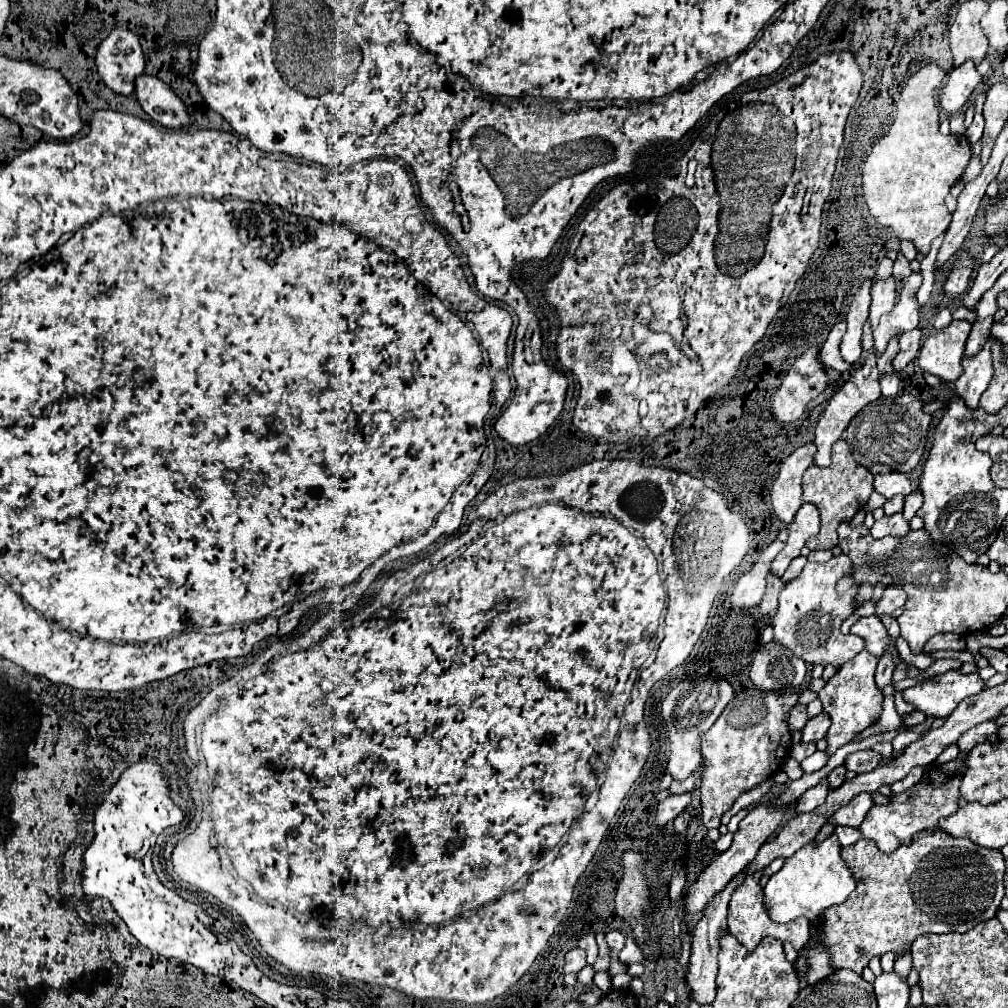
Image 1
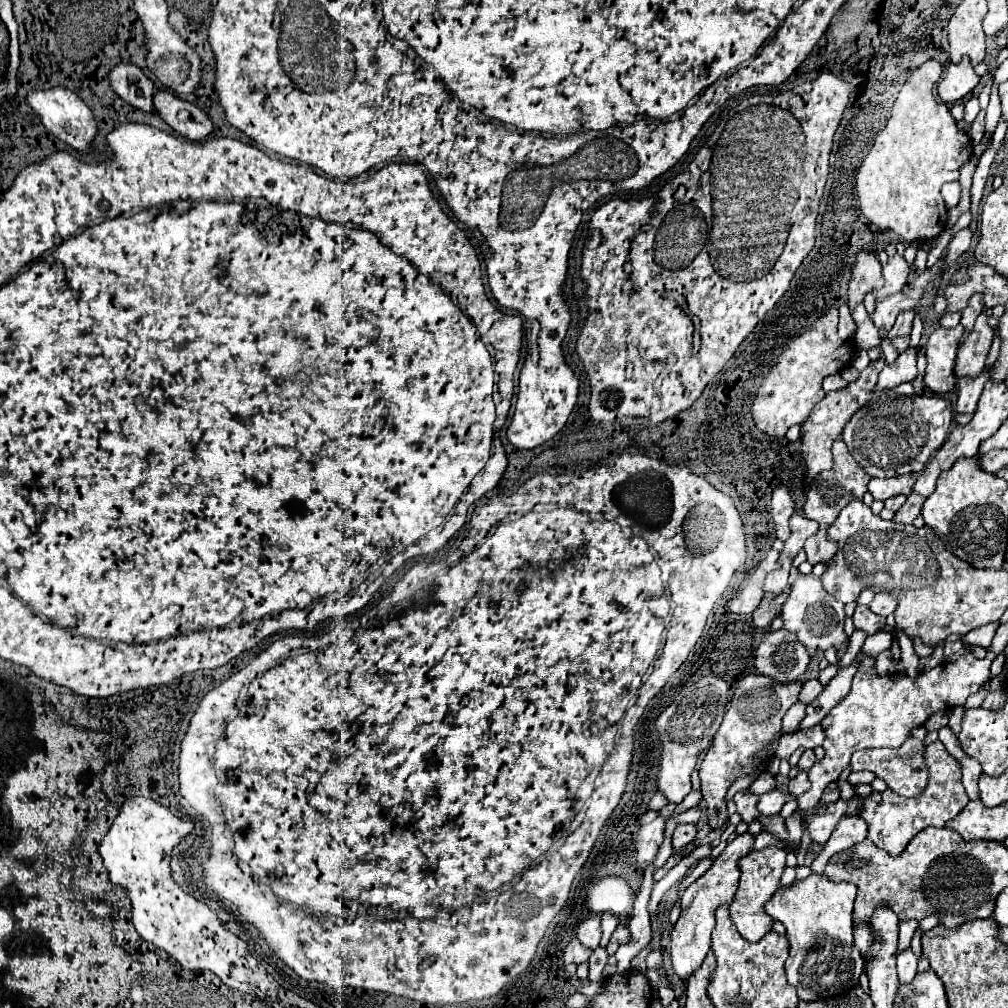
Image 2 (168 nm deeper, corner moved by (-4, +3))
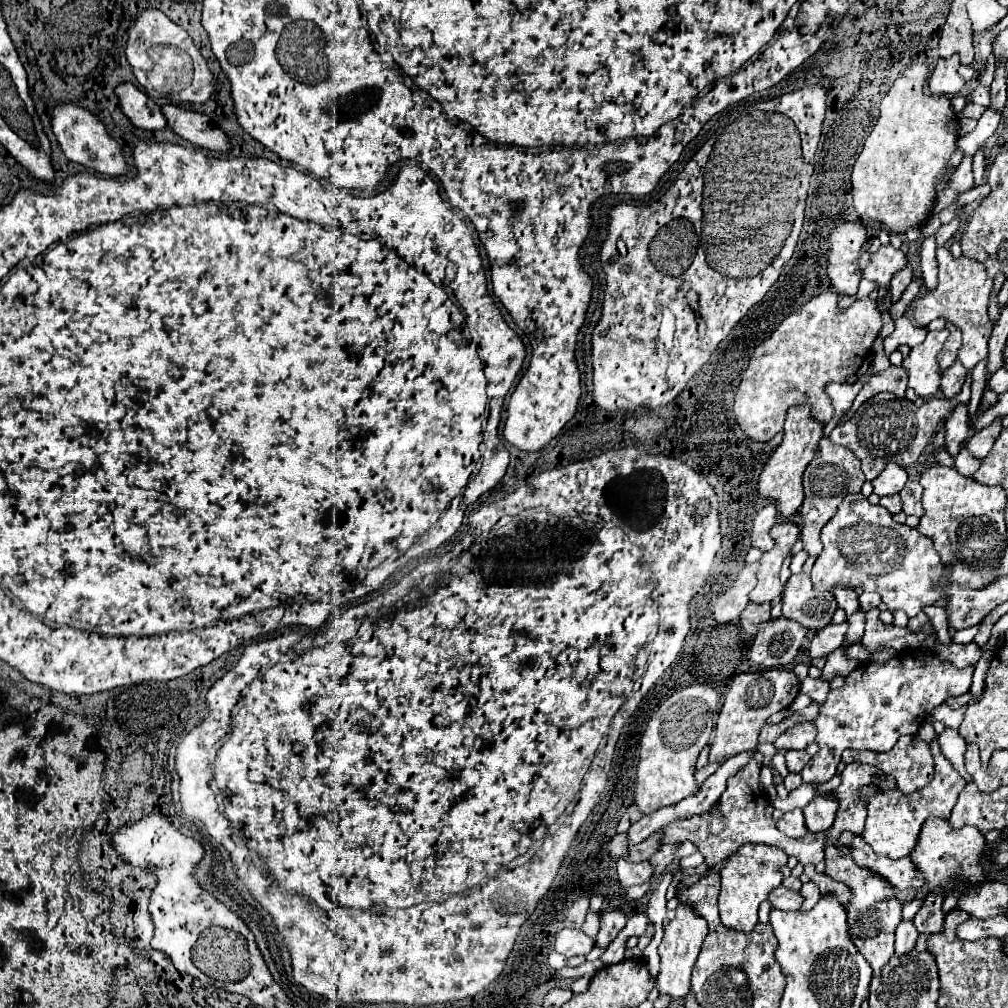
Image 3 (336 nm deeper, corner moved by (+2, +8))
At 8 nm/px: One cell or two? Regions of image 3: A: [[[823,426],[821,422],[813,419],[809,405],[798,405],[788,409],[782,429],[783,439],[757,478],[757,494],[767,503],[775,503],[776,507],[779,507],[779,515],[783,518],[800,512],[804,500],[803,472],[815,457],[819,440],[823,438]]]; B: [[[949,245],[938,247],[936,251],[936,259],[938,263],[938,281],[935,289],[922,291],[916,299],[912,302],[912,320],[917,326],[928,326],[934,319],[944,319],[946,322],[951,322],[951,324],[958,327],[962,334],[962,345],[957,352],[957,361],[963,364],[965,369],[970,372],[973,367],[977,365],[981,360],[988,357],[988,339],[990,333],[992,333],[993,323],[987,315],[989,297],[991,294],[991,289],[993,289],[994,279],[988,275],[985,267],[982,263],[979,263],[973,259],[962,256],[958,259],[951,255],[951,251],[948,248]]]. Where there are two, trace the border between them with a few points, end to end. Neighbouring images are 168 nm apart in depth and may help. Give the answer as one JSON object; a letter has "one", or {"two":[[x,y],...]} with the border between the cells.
{"A":"one","B":"one"}

